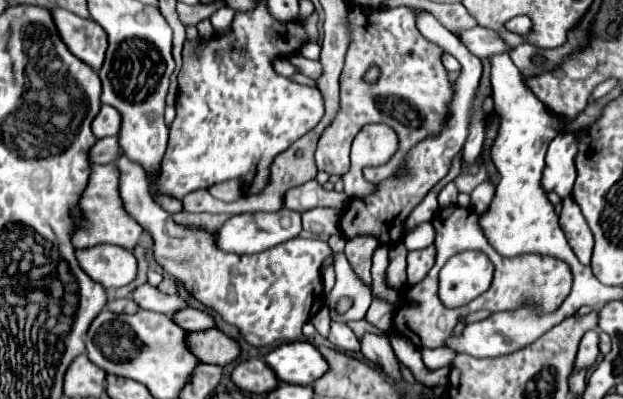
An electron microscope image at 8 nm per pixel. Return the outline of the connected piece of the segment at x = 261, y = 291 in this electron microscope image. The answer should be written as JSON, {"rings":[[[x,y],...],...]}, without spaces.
{"rings":[[[122,156],[118,168],[124,208],[152,234],[154,258],[172,278],[182,282],[202,304],[214,308],[226,322],[238,326],[252,346],[270,346],[280,340],[296,342],[302,338],[302,326],[310,320],[310,306],[312,316],[324,306],[320,266],[332,254],[326,242],[294,238],[292,244],[278,244],[250,256],[226,254],[216,246],[214,234],[174,224],[172,216],[150,198],[146,174],[138,164]]]}

